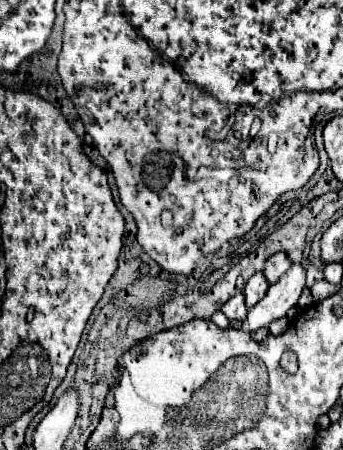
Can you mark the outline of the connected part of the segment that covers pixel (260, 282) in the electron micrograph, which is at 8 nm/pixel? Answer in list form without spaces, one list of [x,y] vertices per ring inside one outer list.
[[[262,271],[254,273],[248,281],[246,281],[246,287],[244,287],[244,297],[246,297],[246,307],[252,309],[268,291],[268,281],[264,277]]]

